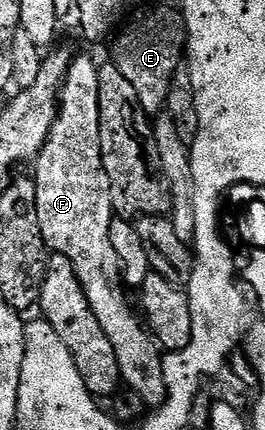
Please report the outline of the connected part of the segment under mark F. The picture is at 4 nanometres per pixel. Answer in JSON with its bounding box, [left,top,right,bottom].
[34,55,169,408]

